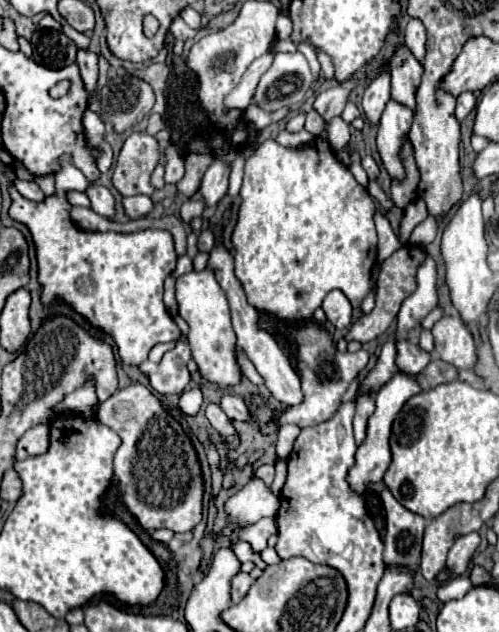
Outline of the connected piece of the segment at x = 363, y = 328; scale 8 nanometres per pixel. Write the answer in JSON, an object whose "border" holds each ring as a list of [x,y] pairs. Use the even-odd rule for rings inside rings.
{"border":[[[407,244],[407,246],[399,248],[397,252],[393,252],[393,254],[381,264],[379,280],[377,280],[377,302],[375,302],[375,308],[373,308],[369,314],[361,316],[361,318],[351,326],[349,334],[345,336],[347,340],[357,340],[357,342],[365,344],[365,342],[375,340],[377,336],[381,336],[381,334],[391,326],[391,322],[395,320],[395,316],[397,316],[397,312],[399,312],[403,300],[417,288],[415,274],[417,274],[417,268],[421,266],[423,258],[425,258],[423,248]]]}

